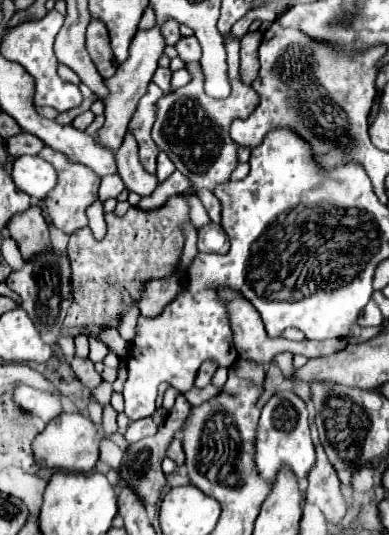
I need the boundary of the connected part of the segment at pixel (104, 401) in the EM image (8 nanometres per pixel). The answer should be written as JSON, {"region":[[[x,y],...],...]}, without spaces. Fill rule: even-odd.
{"region":[[[102,381],[102,385],[98,387],[98,389],[94,389],[92,391],[92,395],[94,395],[94,399],[104,407],[104,405],[110,405],[110,397],[112,397],[112,385],[110,383],[106,383],[106,381]]]}

